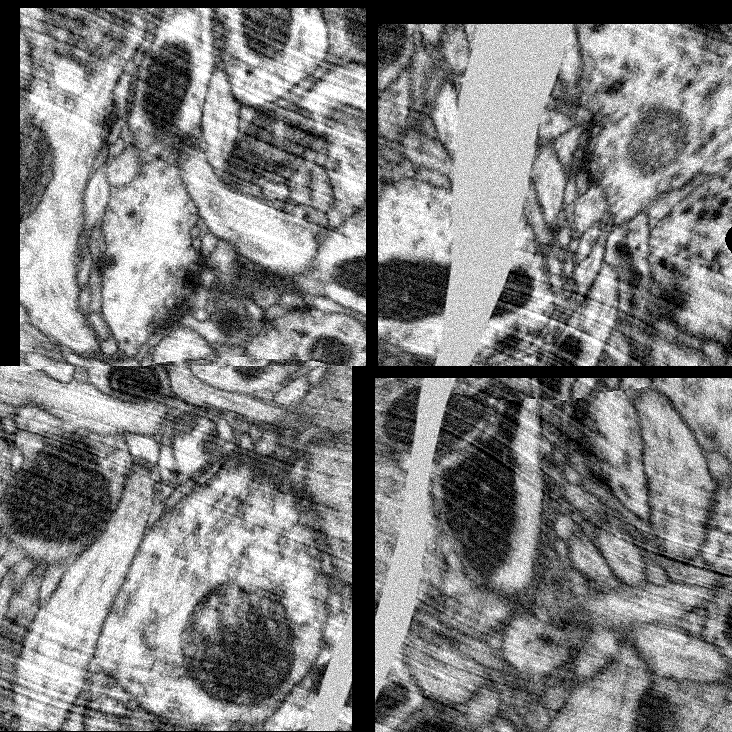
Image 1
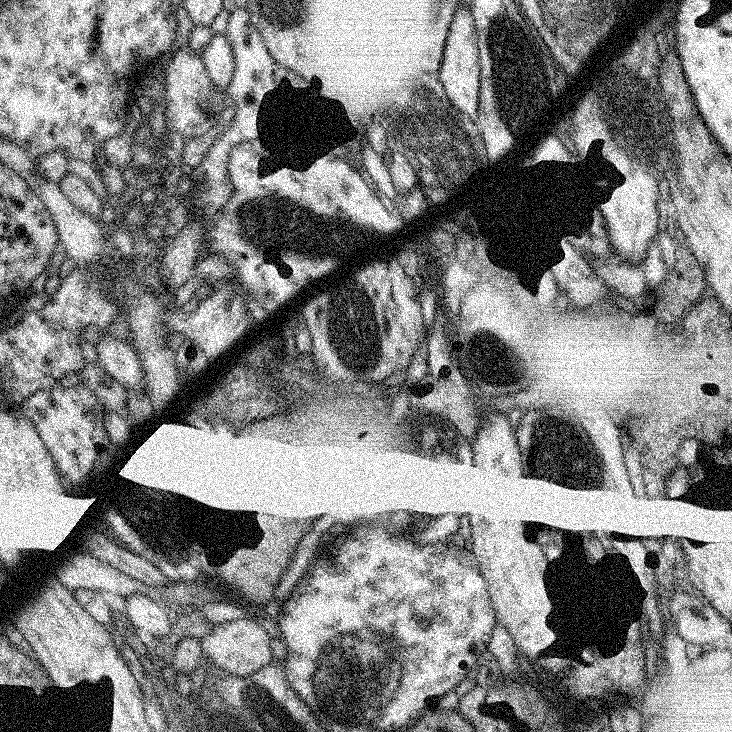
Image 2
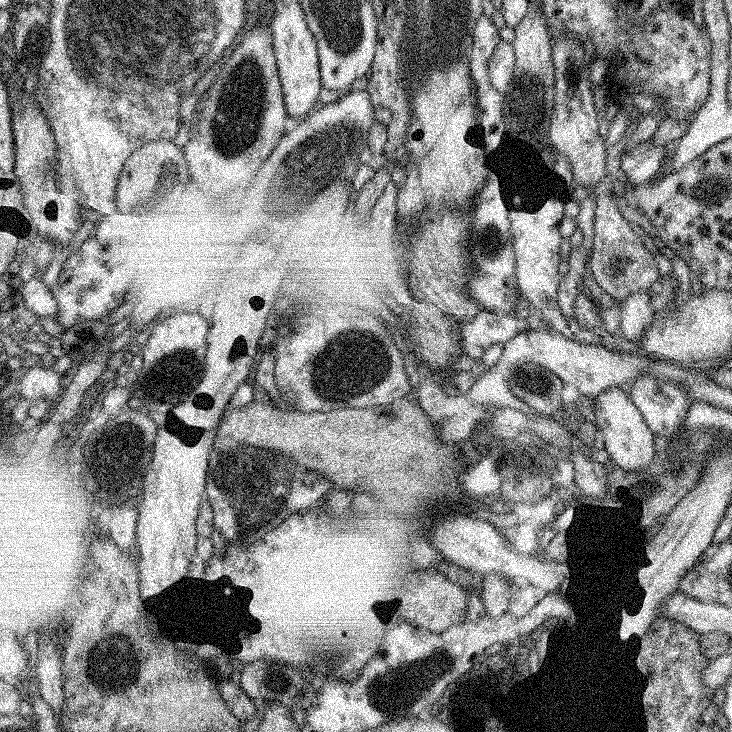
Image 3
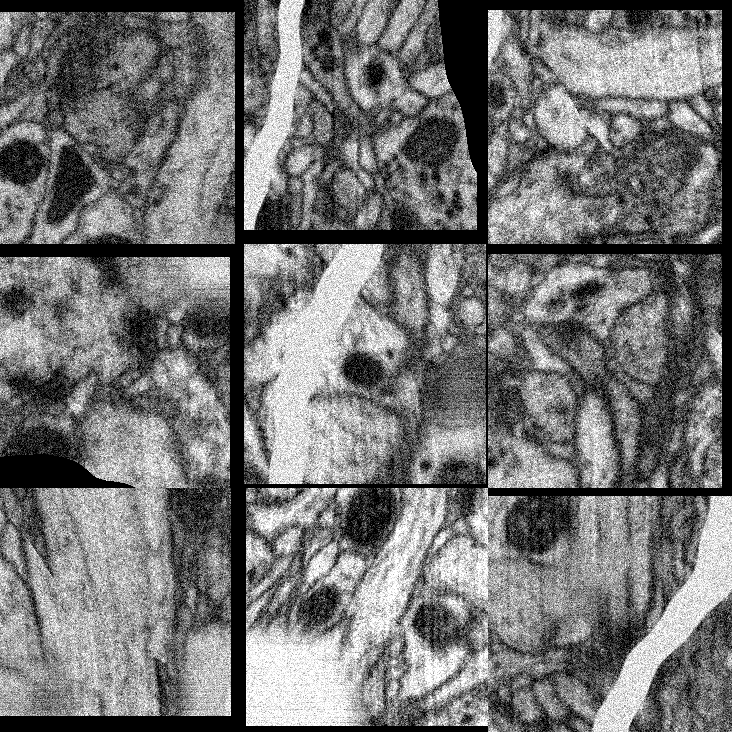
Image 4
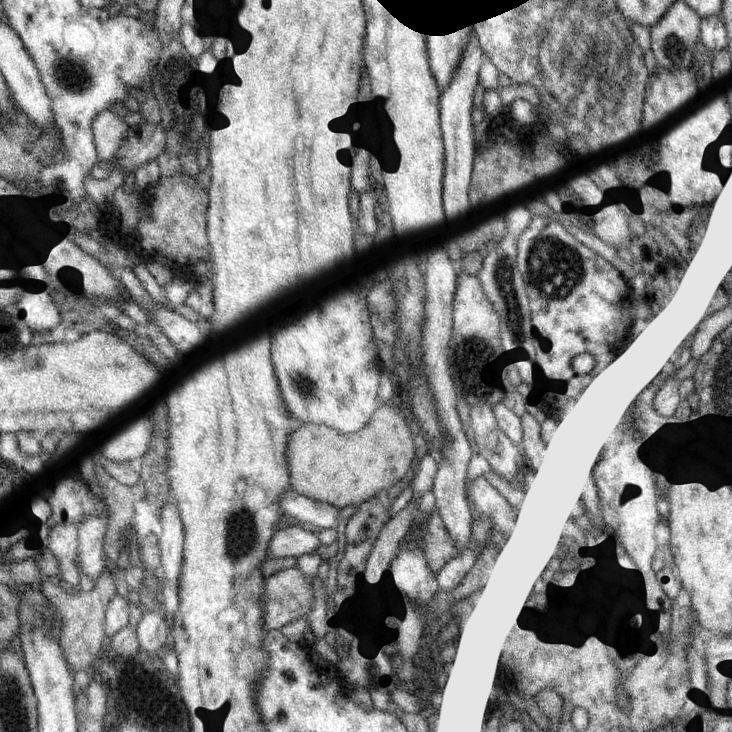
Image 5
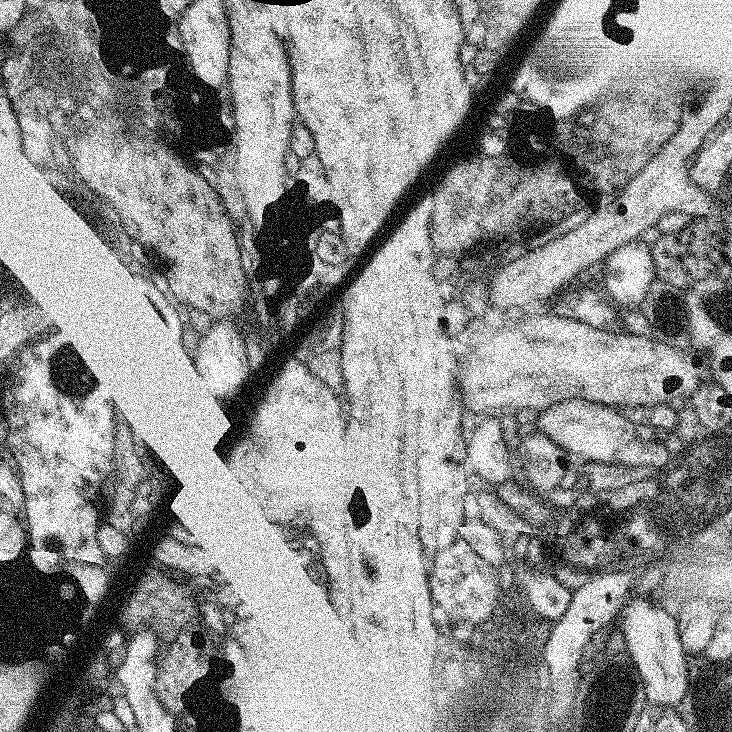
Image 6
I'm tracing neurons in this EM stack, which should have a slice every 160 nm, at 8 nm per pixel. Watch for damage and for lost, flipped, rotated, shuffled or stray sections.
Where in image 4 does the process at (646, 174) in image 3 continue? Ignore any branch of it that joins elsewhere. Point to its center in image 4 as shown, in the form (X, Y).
(374, 78)

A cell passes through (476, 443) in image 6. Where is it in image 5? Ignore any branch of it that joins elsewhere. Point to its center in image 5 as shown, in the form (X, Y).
(130, 439)

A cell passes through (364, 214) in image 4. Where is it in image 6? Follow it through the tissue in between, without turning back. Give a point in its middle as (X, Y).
(630, 271)

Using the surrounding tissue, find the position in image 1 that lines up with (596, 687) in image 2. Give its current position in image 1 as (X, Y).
(2, 718)

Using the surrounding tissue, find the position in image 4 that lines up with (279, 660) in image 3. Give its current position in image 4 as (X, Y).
(225, 316)

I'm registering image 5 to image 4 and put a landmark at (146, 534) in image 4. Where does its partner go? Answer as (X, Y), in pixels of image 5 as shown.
(237, 194)

